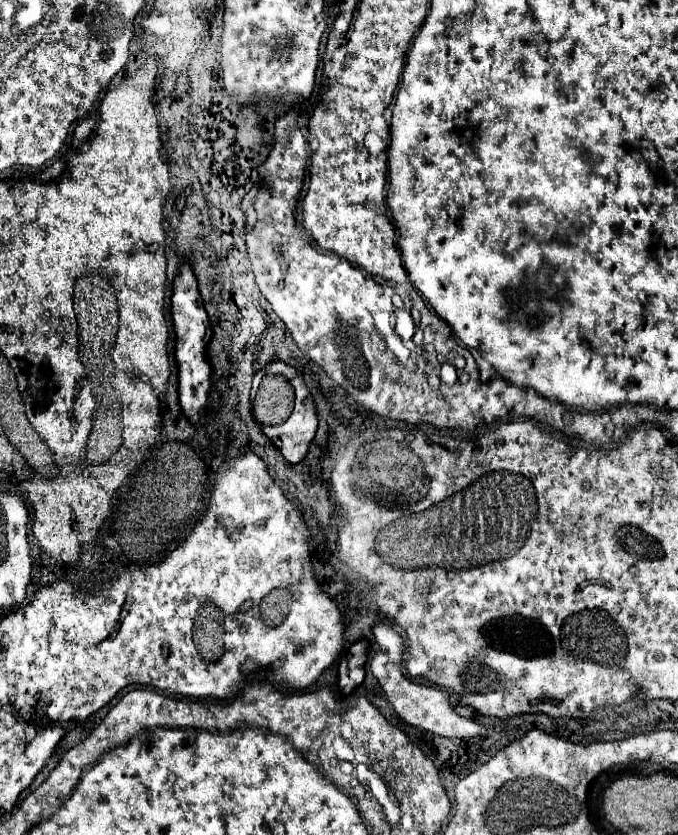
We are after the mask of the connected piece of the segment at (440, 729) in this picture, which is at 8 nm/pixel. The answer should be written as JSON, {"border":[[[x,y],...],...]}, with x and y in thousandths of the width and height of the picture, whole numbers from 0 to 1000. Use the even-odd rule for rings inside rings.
{"border":[[[555,749],[552,751],[552,763],[558,770],[555,784],[549,789],[549,806],[558,813],[558,818],[563,820],[566,830],[572,832],[572,840],[578,842],[578,847],[587,849],[587,856],[593,859],[593,863],[599,863],[608,871],[617,871],[622,875],[634,875],[652,883],[702,883],[702,880],[714,880],[714,871],[705,868],[696,861],[684,861],[678,859],[667,844],[661,842],[661,832],[652,825],[640,825],[640,823],[628,823],[628,820],[617,820],[611,818],[605,811],[593,808],[590,794],[593,794],[593,780],[596,780],[596,768],[593,763],[575,751],[575,749]]]}

